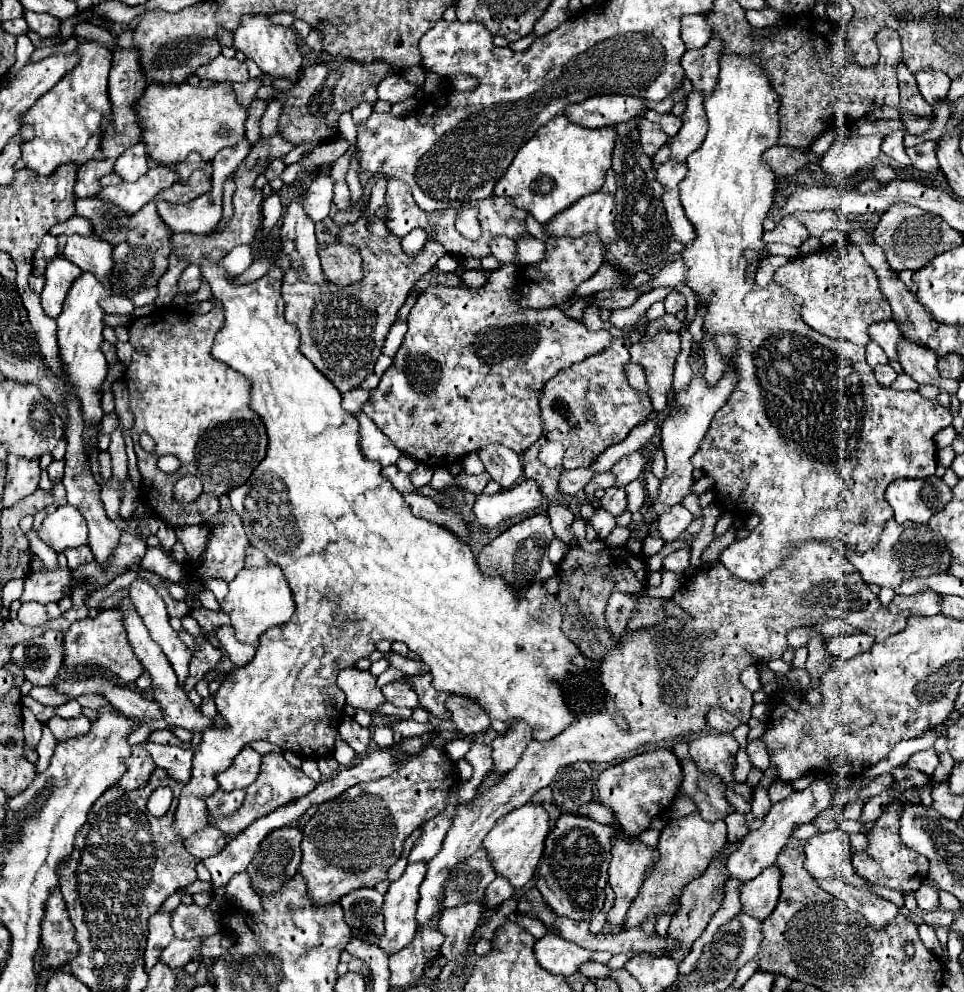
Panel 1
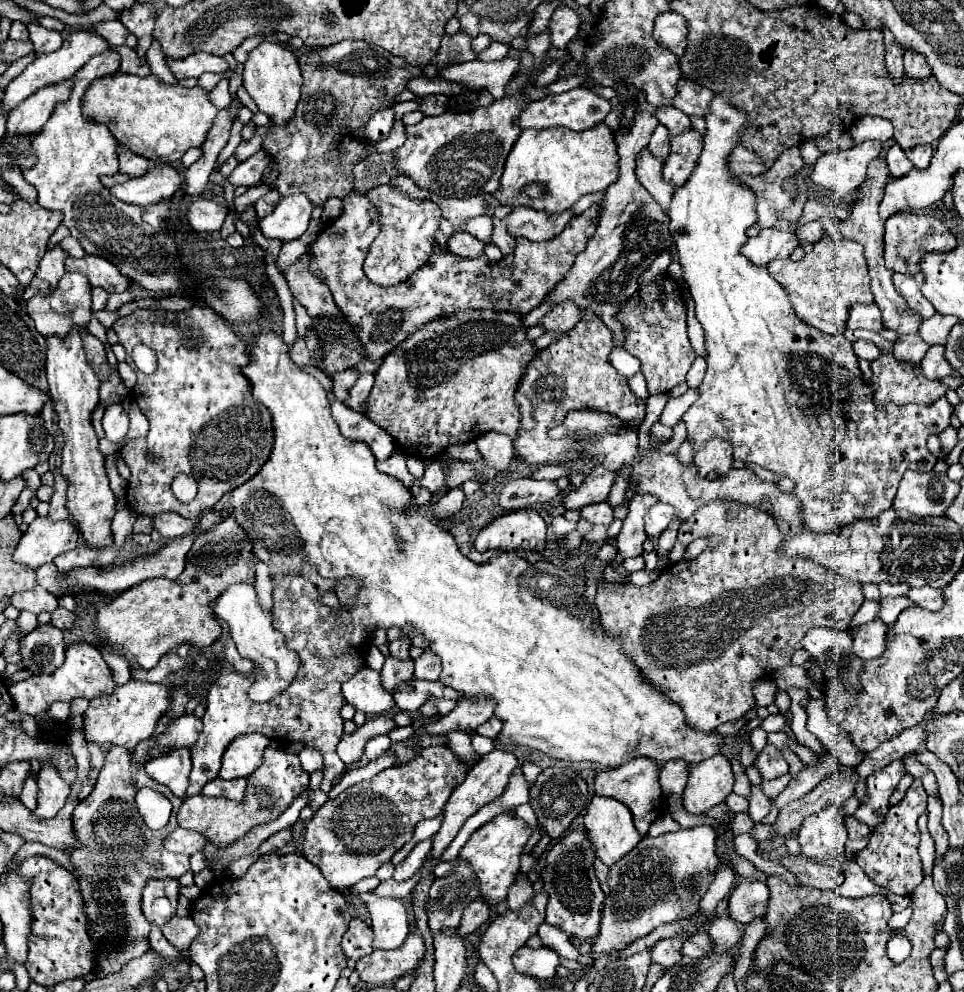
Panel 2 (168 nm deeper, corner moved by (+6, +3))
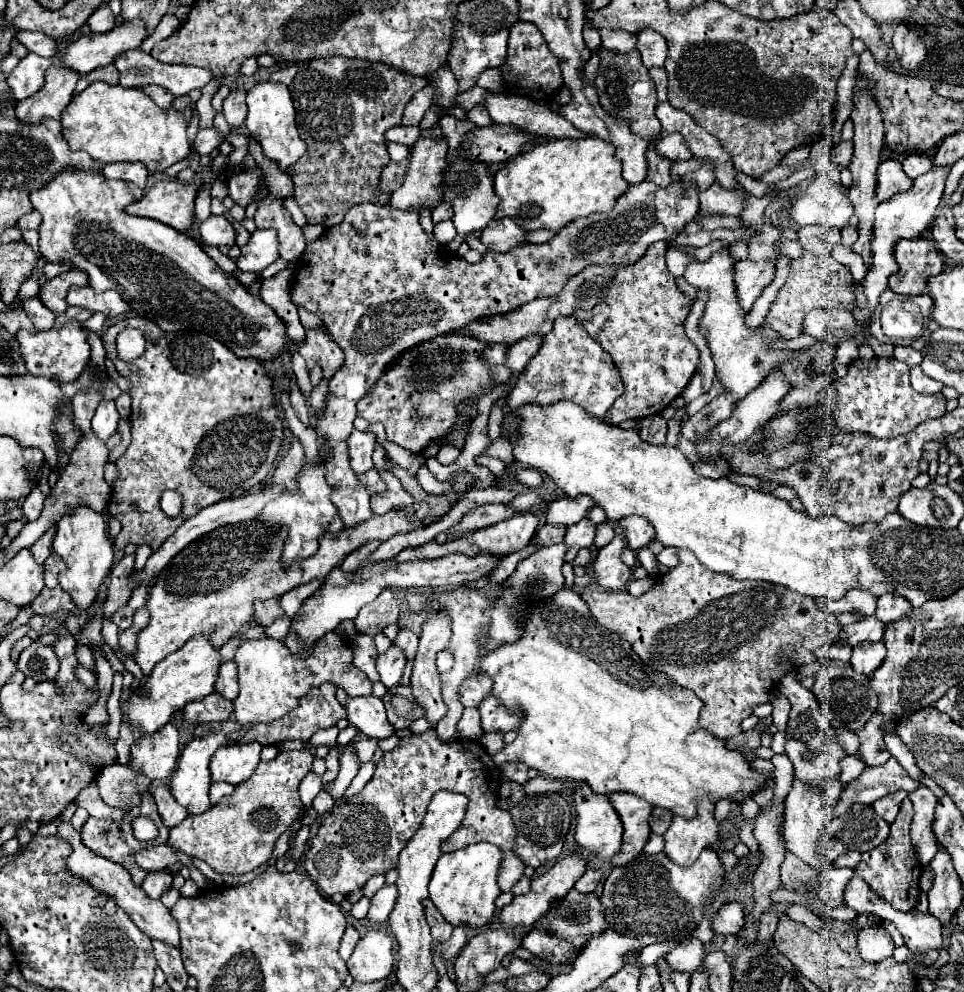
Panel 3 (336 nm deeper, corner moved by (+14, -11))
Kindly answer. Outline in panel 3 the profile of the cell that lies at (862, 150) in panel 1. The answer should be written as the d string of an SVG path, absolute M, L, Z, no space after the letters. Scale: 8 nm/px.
M815 178L805 194L793 204L791 218L799 226L823 224L829 228L843 228L853 214L853 202L843 184L829 184Z

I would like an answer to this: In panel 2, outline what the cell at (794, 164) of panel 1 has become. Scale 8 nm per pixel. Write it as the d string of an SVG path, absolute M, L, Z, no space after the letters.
M745 146L733 148L733 152L729 154L729 160L727 160L727 166L731 168L733 174L763 174L763 172L767 172L761 158L755 152L747 150Z

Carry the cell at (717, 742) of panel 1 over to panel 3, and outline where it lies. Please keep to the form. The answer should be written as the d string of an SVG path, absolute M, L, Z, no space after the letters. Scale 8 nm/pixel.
M697 798L697 814L693 818L673 816L665 838L665 854L681 866L691 866L703 848L719 840L719 822L713 816L713 800Z

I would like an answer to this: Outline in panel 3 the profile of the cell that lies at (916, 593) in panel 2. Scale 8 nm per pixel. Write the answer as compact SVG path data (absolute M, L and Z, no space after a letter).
M883 594L877 598L877 612L875 616L877 618L883 618L883 622L893 622L893 620L899 620L901 616L907 616L911 614L913 606L909 604L907 598L899 596L899 594Z

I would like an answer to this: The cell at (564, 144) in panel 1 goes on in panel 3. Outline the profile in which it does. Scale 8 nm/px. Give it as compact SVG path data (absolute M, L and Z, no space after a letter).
M551 138L543 144L533 146L527 152L521 152L519 156L513 156L505 162L505 166L495 174L495 194L501 198L495 218L513 218L519 226L525 226L525 230L539 230L549 228L557 232L565 224L573 222L579 216L589 216L593 212L607 212L613 208L613 202L619 194L623 194L629 184L621 178L621 162L613 158L613 146L607 142L601 142L599 138L583 138L583 140L557 140Z

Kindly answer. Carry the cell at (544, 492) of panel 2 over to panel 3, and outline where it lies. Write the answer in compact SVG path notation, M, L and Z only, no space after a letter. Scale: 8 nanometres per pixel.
M485 504L473 512L469 512L457 526L453 526L449 532L455 534L455 532L465 532L465 530L477 530L477 528L483 528L483 526L491 526L491 524L497 524L497 522L503 522L503 520L509 520L517 514L515 508L507 506L507 504Z

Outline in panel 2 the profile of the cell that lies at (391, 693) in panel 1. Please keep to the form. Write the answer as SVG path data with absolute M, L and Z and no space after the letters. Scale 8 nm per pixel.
M393 656L385 658L383 670L381 670L381 678L383 678L383 686L391 692L397 684L411 680L413 676L413 660L399 660Z

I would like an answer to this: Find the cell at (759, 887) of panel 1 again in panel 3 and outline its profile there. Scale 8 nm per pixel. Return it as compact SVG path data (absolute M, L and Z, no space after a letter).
M731 902L725 904L713 918L713 930L723 936L737 936L745 926L745 912L743 904Z

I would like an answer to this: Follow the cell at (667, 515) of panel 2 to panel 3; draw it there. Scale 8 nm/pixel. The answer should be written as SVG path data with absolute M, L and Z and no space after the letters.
M627 516L627 518L621 518L617 522L617 526L621 528L623 532L623 538L627 542L627 546L631 550L641 550L645 546L649 546L653 540L655 540L655 530L653 526L641 518L641 516Z

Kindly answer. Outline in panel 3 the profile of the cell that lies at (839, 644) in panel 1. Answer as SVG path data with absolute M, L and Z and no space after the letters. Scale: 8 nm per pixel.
M861 642L853 646L851 654L851 666L861 674L873 674L885 658L885 646L883 642Z

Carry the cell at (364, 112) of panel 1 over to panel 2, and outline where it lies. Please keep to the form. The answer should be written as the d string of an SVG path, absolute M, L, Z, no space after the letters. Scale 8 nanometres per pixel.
M381 108L367 124L365 132L367 132L367 138L371 142L379 142L383 140L391 128L393 128L393 122L395 122L395 114L393 114L393 108Z

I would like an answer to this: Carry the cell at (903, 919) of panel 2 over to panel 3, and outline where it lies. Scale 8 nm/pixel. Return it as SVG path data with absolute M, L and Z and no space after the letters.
M875 926L869 930L861 930L859 934L859 954L867 962L877 962L881 958L887 958L893 954L893 938L883 926Z

